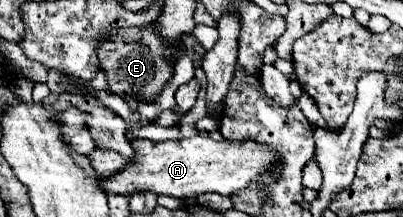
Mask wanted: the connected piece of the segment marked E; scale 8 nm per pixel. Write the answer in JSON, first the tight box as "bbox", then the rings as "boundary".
{"bbox":[99,27,173,101],"boundary":[[[155,27],[147,29],[115,29],[115,35],[109,39],[103,39],[99,45],[99,61],[101,69],[107,75],[109,91],[111,93],[127,93],[127,95],[141,95],[147,101],[153,101],[161,87],[173,77],[173,67],[169,61],[163,59],[165,45],[159,39],[159,33]]]}

